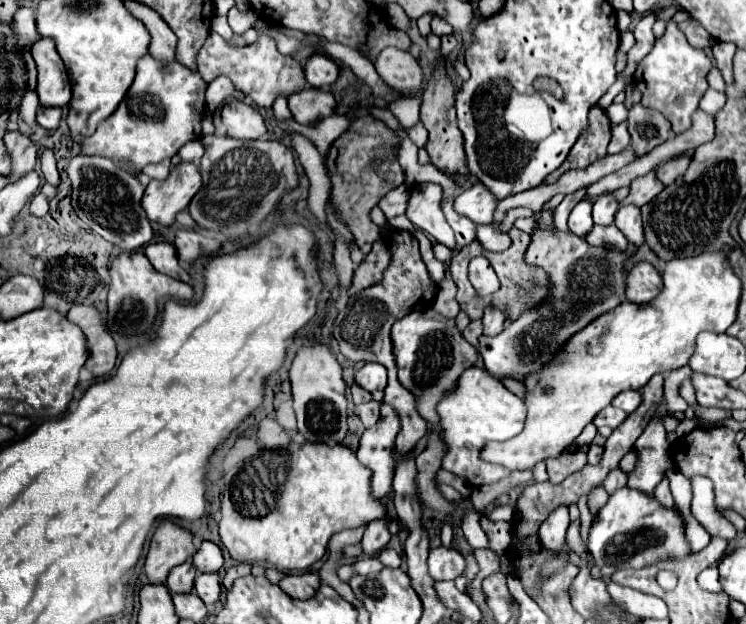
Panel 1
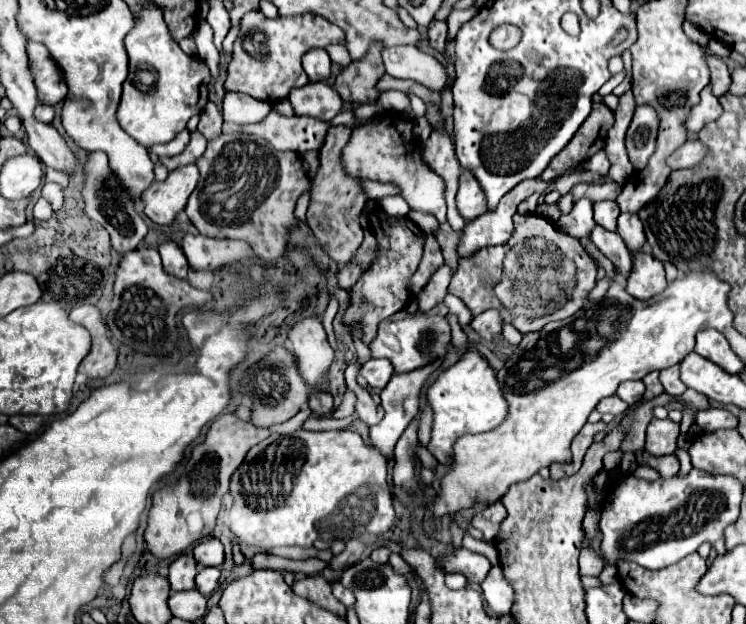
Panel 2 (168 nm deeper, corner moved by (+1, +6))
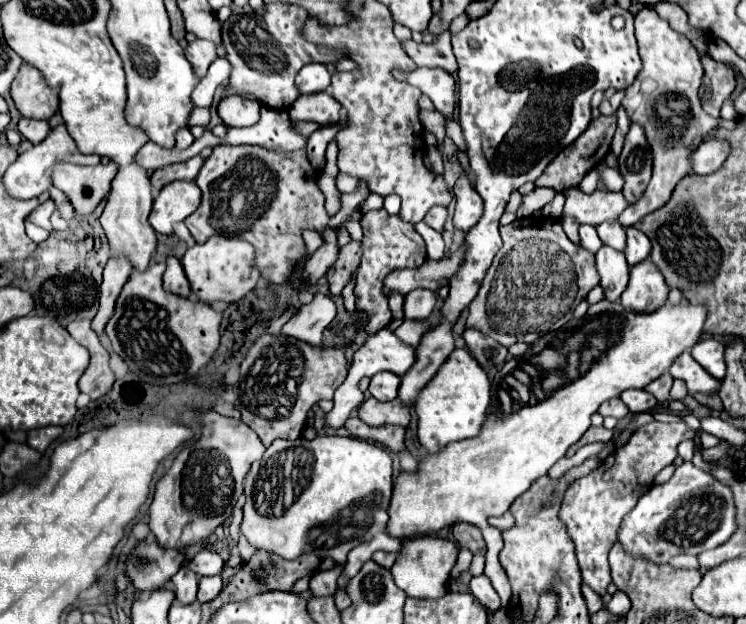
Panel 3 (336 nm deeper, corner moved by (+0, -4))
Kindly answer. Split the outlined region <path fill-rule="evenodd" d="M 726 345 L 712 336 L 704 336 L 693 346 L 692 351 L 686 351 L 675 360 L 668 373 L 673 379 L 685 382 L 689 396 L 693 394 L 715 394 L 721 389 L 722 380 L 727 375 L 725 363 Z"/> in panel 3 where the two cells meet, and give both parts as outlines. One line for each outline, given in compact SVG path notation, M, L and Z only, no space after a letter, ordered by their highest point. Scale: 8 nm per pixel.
M709 335L704 336L699 343L693 346L691 354L711 376L720 381L725 379L725 375L727 375L726 345L723 342Z
M686 351L675 360L668 373L673 379L685 382L689 396L693 394L715 394L721 389L721 383L705 371L701 364L697 363L691 351Z

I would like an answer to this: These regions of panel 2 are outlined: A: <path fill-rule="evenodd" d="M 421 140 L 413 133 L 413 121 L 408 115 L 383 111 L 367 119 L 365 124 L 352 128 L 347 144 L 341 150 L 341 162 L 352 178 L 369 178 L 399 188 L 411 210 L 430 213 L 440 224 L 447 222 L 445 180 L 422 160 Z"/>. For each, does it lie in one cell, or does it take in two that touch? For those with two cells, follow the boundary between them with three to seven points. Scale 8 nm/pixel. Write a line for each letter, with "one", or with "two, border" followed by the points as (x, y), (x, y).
A: one

